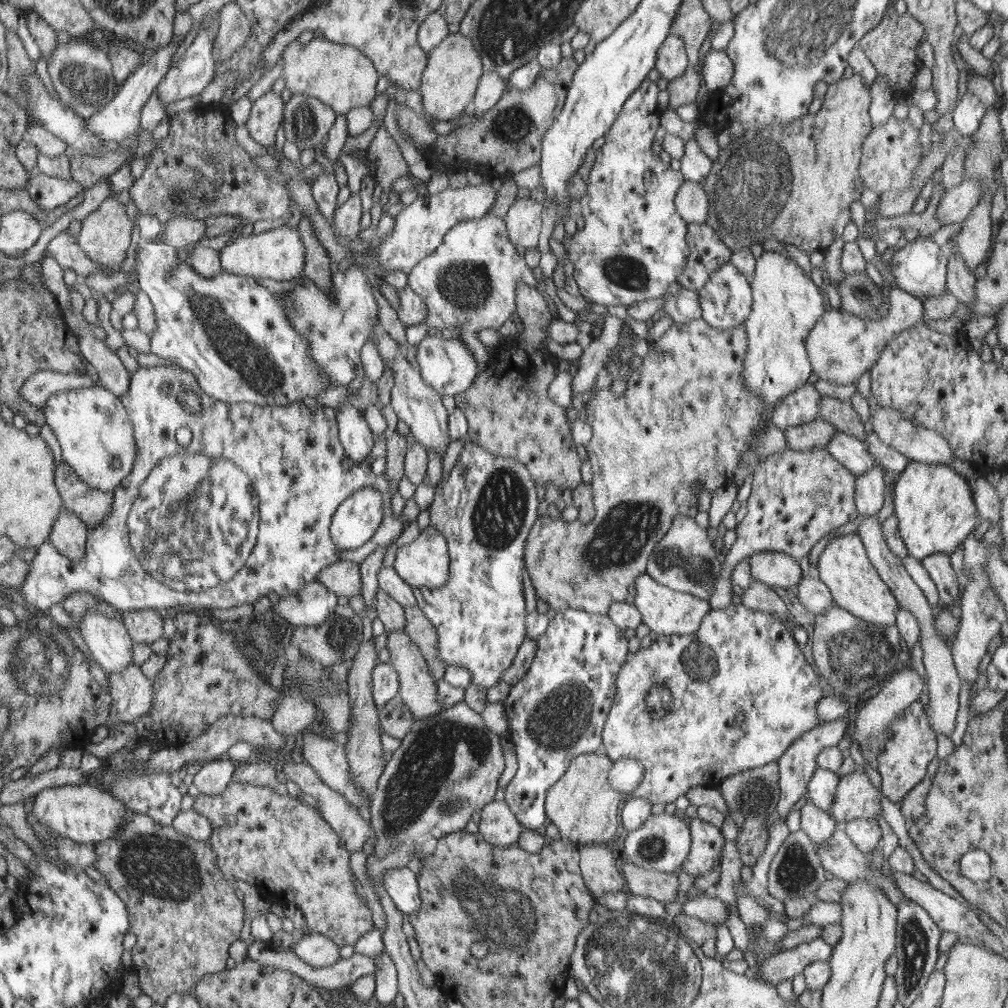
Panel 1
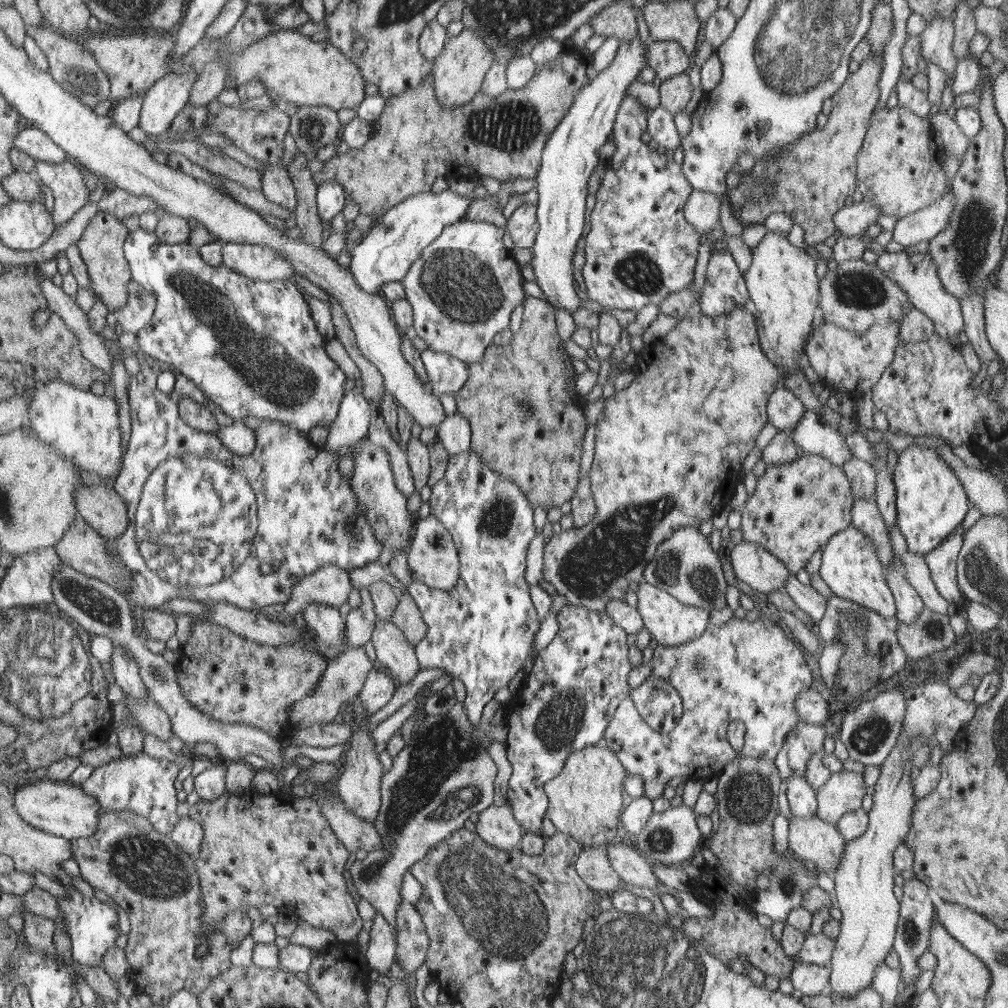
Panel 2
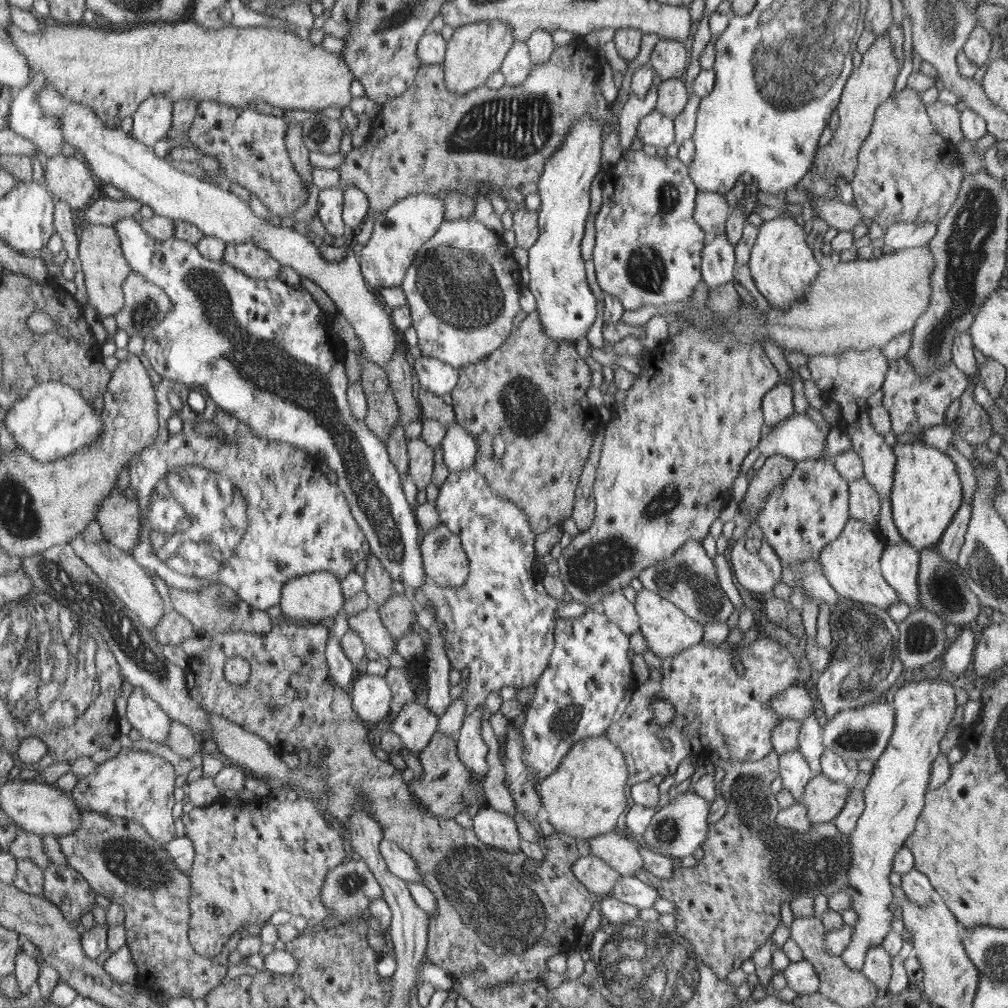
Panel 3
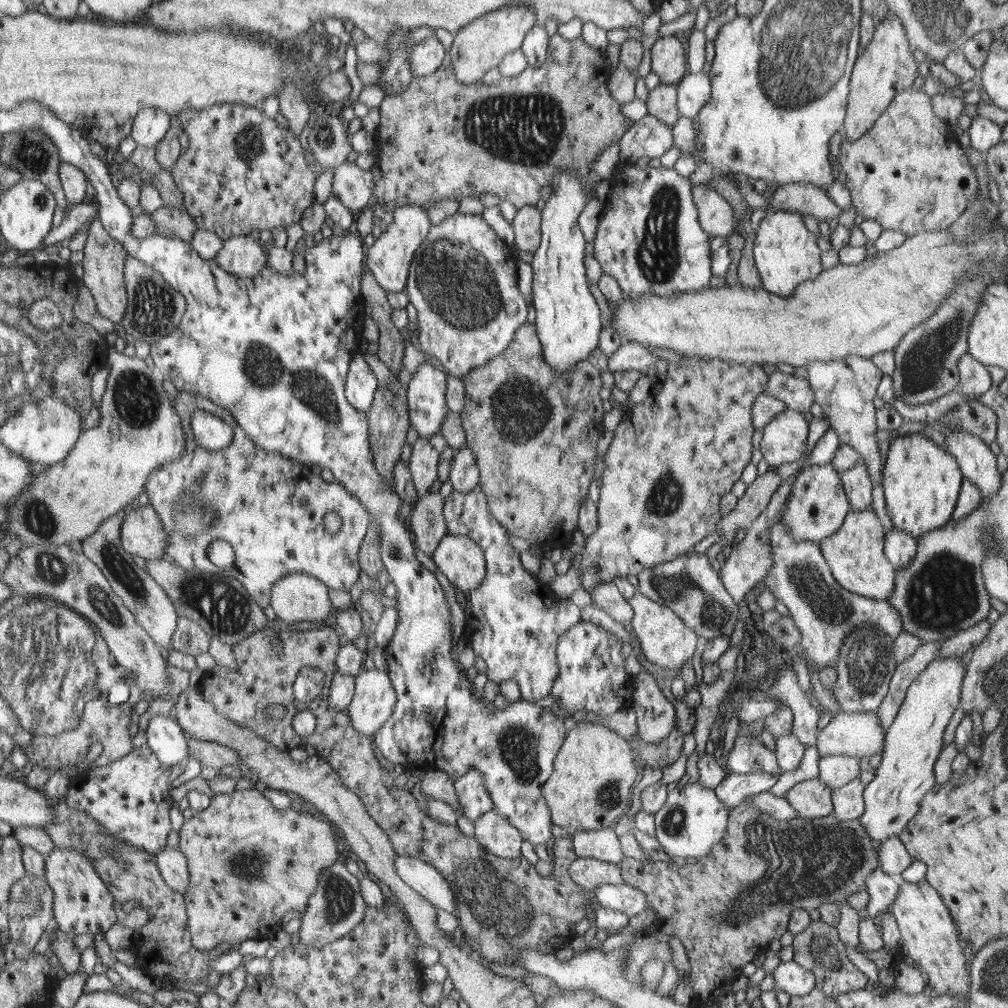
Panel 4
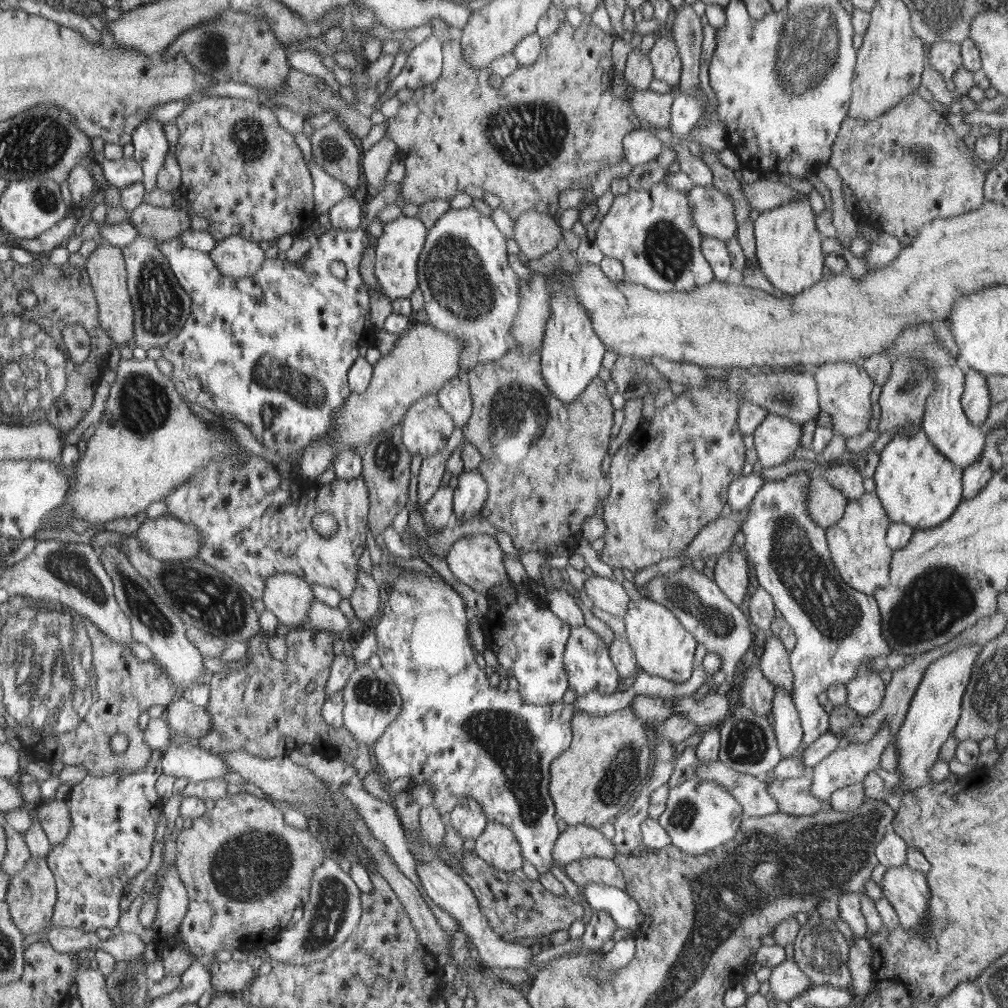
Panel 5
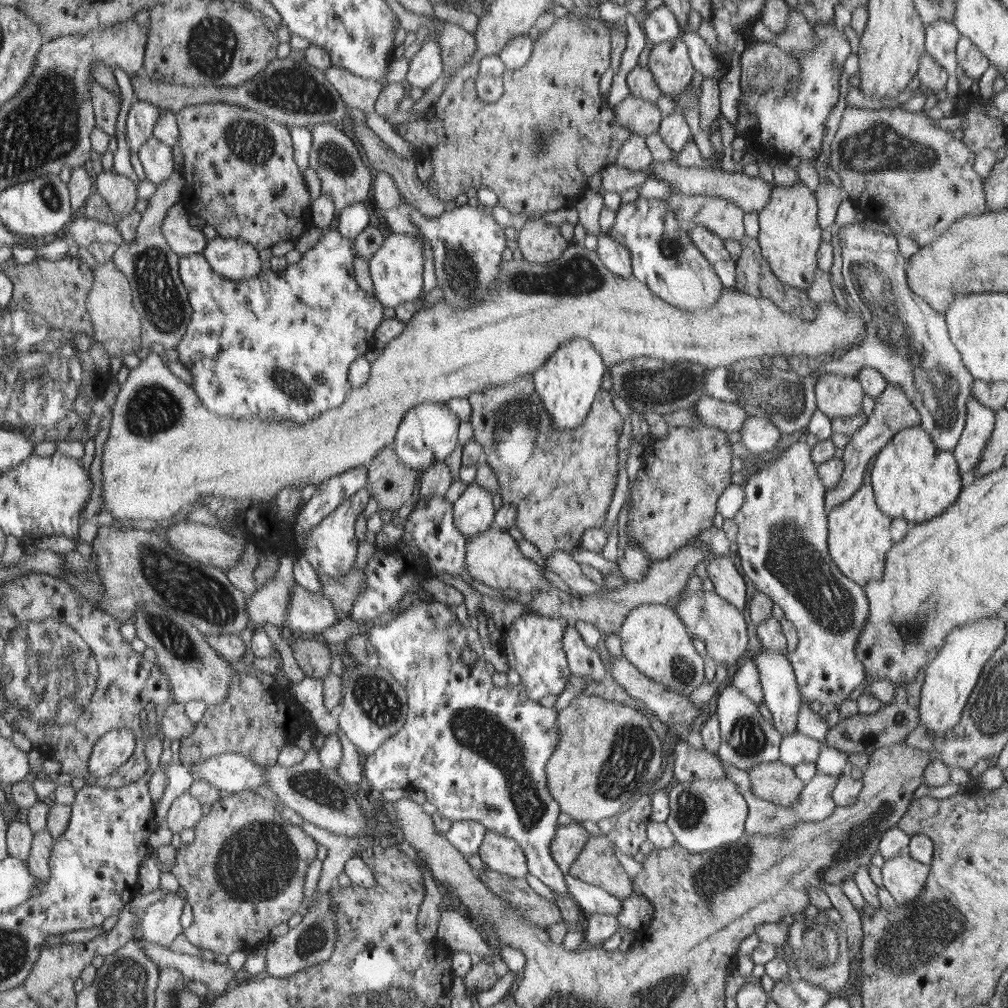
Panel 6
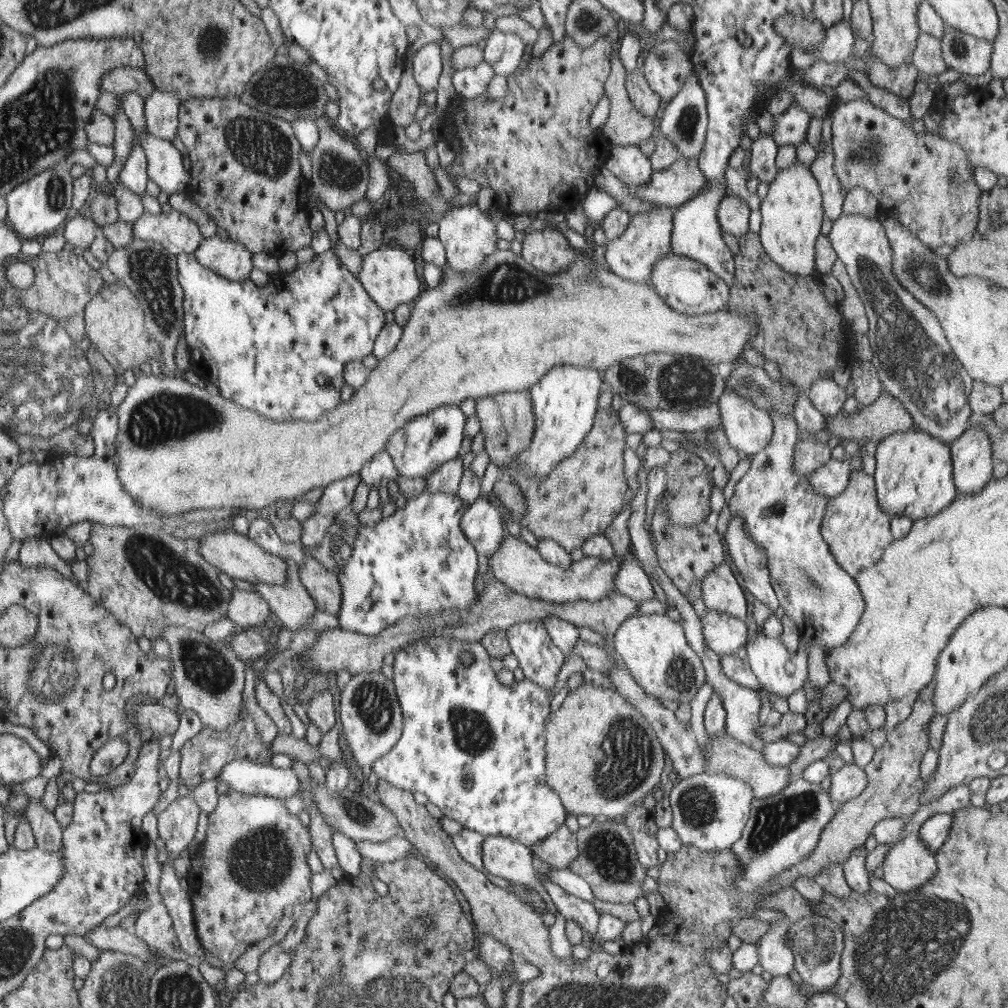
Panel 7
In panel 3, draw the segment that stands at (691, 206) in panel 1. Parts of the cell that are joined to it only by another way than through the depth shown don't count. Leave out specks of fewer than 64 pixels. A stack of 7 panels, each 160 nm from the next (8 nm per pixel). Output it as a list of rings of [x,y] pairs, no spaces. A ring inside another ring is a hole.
[[[696,191],[693,218],[705,231],[709,240],[724,233],[725,221],[730,211],[724,195],[717,192]]]

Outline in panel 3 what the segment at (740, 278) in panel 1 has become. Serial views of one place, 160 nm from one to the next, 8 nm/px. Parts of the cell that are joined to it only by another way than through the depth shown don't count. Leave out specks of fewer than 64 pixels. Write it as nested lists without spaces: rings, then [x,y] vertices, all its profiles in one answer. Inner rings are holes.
[[[726,234],[714,236],[702,253],[702,279],[708,287],[723,286],[732,282],[737,262],[734,260],[734,246],[729,244]]]

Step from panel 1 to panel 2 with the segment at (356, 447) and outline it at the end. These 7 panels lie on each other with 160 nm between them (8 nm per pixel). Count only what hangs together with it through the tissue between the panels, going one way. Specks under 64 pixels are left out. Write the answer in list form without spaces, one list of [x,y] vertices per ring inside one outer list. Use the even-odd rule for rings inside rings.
[[[357,390],[345,394],[335,421],[328,428],[327,449],[347,450],[366,438],[368,431],[368,404]]]

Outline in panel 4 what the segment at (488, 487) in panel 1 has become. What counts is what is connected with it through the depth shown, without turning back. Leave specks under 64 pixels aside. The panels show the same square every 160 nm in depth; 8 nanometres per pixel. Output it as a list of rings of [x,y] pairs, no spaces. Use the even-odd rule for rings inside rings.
[[[478,487],[463,494],[452,490],[443,501],[443,520],[446,533],[449,535],[463,535],[473,539],[484,552],[486,574],[481,584],[473,590],[463,591],[463,612],[469,616],[467,626],[471,628],[469,644],[475,657],[481,658],[486,665],[486,678],[498,684],[503,680],[515,680],[520,697],[527,702],[534,702],[543,696],[551,694],[556,677],[558,676],[556,649],[559,638],[576,622],[580,621],[579,609],[569,599],[559,601],[559,608],[545,608],[543,594],[539,592],[539,584],[521,568],[517,560],[517,552],[507,544],[505,528],[493,519],[488,510],[487,499]],[[470,768],[464,776],[452,783],[457,802],[462,808],[462,812],[458,813],[458,816],[463,815],[472,823],[482,814],[493,810],[492,799],[488,797],[482,784],[481,773],[474,768]]]

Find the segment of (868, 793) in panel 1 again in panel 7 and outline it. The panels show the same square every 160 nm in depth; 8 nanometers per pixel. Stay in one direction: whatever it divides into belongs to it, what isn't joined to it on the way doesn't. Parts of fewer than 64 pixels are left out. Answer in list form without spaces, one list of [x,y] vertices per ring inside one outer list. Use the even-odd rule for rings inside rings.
[[[725,731],[712,737],[708,736],[708,743],[702,749],[699,749],[704,756],[706,772],[724,773],[729,777],[735,777],[749,783],[754,792],[754,798],[760,799],[776,795],[788,785],[790,780],[793,780],[789,774],[788,767],[767,764],[759,751],[739,742]]]

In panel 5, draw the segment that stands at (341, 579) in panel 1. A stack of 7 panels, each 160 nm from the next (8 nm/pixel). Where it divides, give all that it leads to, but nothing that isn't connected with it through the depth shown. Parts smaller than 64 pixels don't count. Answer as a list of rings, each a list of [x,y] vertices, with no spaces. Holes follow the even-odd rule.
[[[275,573],[267,579],[262,601],[276,622],[290,628],[300,627],[315,599],[303,578],[289,573]]]

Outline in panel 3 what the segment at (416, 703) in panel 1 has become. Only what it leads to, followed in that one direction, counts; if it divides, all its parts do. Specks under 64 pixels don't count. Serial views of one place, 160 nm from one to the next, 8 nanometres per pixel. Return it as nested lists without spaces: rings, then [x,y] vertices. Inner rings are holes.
[[[371,605],[355,615],[347,617],[347,626],[361,640],[367,649],[375,650],[379,656],[388,658],[395,649],[395,639],[382,625],[377,609]]]

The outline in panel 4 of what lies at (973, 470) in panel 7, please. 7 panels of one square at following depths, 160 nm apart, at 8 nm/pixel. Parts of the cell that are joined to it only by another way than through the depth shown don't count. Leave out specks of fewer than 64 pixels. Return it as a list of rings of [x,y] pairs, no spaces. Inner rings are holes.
[[[964,352],[957,361],[958,386],[963,400],[977,400],[991,389],[991,380],[984,366],[968,352]]]

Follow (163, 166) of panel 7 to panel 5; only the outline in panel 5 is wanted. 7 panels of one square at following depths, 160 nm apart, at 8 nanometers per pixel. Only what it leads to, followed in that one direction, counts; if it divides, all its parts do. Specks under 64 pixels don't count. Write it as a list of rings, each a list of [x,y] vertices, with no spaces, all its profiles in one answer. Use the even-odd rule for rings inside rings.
[[[143,120],[132,133],[134,153],[132,158],[141,167],[143,190],[149,192],[156,186],[156,177],[162,167],[169,146],[162,129],[163,122]]]

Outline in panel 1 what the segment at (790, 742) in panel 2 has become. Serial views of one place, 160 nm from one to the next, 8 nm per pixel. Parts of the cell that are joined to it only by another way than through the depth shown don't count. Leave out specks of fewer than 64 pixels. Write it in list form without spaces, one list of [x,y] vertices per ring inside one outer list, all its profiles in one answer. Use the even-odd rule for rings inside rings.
[[[846,715],[842,719],[835,719],[829,722],[821,722],[816,727],[806,730],[798,739],[795,739],[783,751],[783,754],[776,760],[778,770],[778,791],[779,797],[776,802],[776,810],[780,821],[785,817],[791,806],[801,799],[806,792],[807,781],[811,778],[816,767],[816,756],[825,748],[835,747],[847,726]]]

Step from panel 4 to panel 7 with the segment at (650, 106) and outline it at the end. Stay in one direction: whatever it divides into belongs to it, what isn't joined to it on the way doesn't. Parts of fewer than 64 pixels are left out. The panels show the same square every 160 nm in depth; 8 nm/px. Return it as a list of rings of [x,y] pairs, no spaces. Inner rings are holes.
[[[613,54],[608,80],[605,81],[605,96],[609,100],[608,116],[602,133],[614,145],[638,145],[655,135],[656,117],[645,116],[628,98],[624,80],[627,70]]]

